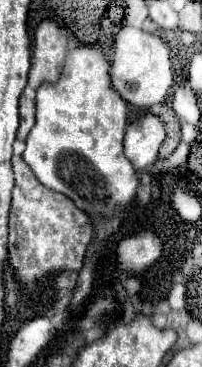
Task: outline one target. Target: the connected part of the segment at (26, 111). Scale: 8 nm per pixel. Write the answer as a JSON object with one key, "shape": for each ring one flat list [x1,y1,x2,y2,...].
{"shape":[[23,95,19,99,19,129,17,129,17,139,19,141,25,141,33,123,35,123,35,101,27,99]]}

